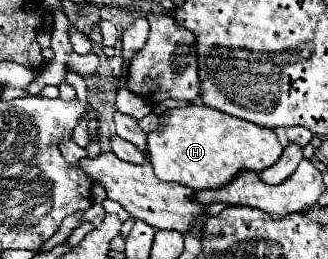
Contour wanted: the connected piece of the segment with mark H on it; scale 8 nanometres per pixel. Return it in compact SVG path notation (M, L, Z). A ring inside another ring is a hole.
M189 104L185 108L169 108L159 116L159 126L147 136L147 156L157 174L165 182L179 182L193 190L221 188L241 170L261 172L275 164L283 152L277 134L271 128L217 112L207 104Z

